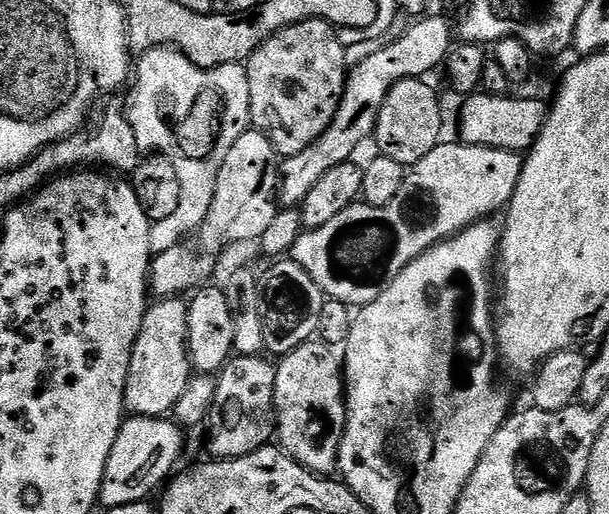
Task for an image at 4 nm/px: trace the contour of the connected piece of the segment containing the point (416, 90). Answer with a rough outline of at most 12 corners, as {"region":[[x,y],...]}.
{"region":[[402,80],[380,106],[378,151],[411,167],[439,145],[440,93]]}

